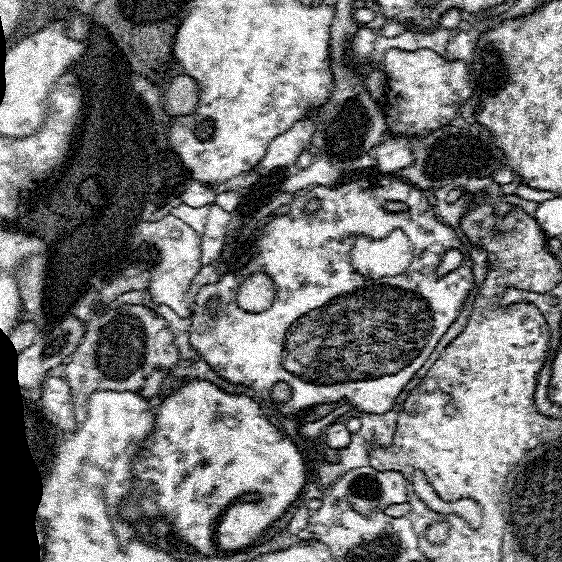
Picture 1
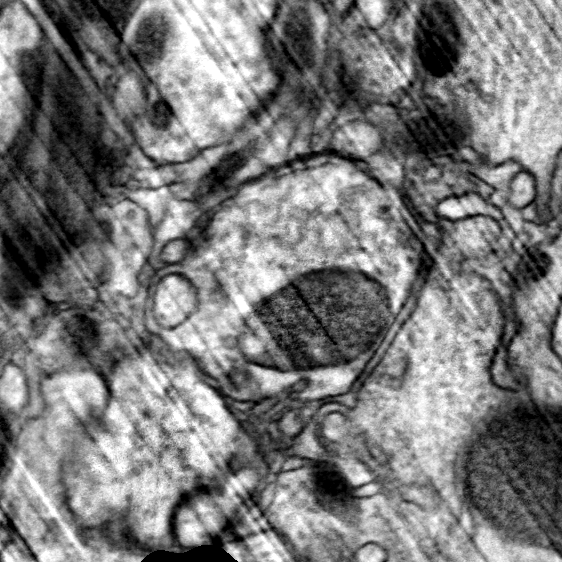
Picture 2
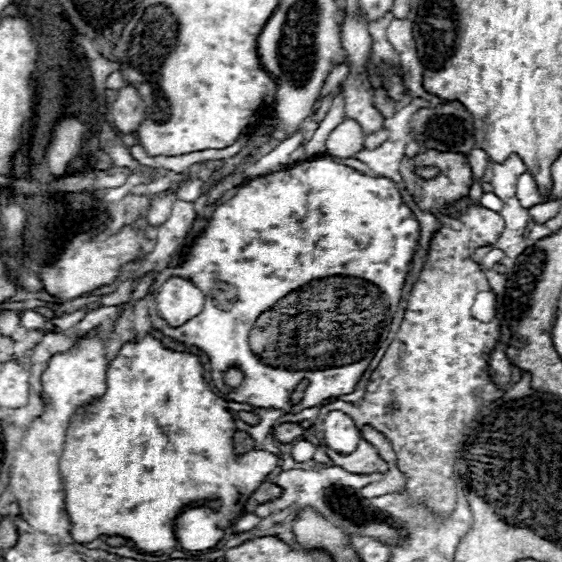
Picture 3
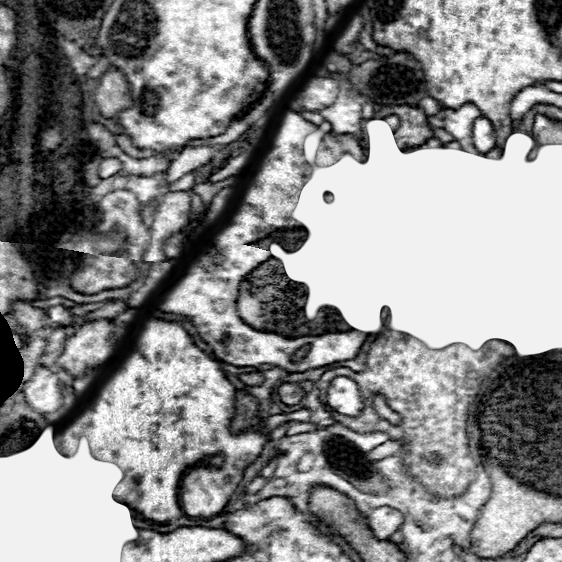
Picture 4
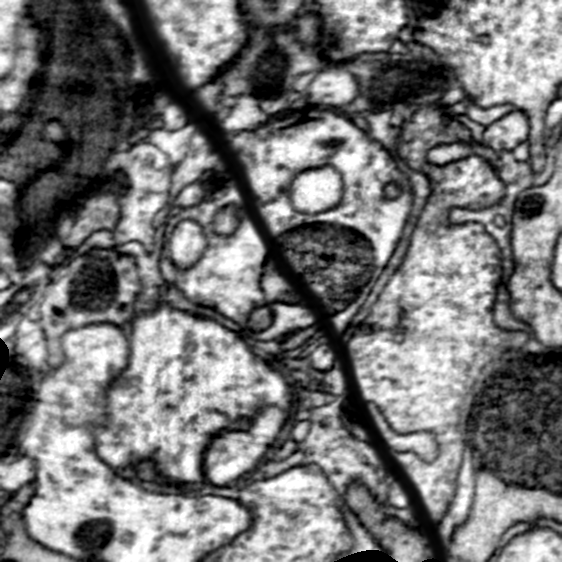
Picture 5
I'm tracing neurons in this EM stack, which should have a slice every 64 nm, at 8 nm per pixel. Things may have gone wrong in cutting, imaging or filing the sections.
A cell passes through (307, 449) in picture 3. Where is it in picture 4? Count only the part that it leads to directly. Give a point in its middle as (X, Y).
(160, 403)

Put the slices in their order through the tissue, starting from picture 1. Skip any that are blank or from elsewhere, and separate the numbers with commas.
1, 5, 2, 4, 3

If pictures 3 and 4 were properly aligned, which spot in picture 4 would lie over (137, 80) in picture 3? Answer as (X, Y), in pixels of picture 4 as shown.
(121, 71)

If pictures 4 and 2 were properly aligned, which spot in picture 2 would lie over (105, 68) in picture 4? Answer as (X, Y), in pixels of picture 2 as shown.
(122, 77)

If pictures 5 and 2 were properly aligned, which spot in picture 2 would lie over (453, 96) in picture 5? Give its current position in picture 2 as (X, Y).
(461, 154)

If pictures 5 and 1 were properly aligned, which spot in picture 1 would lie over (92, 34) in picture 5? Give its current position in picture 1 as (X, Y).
(125, 102)

